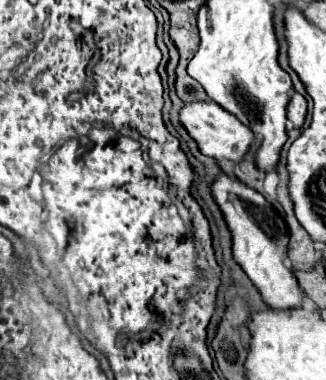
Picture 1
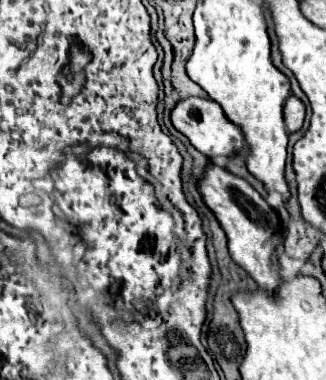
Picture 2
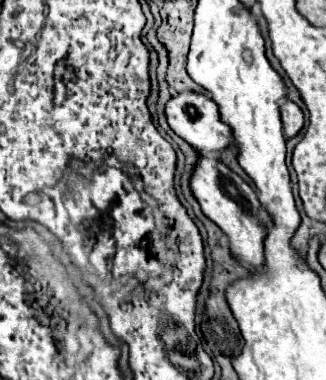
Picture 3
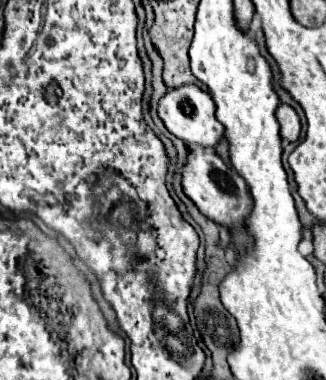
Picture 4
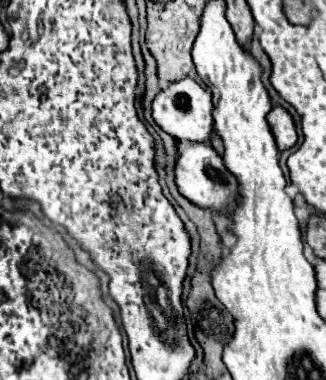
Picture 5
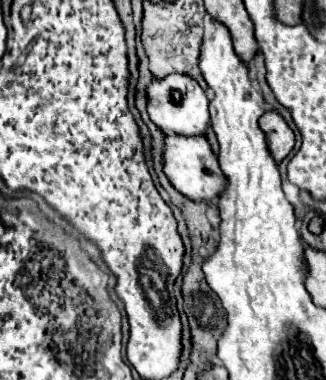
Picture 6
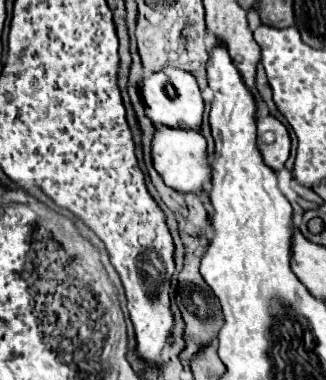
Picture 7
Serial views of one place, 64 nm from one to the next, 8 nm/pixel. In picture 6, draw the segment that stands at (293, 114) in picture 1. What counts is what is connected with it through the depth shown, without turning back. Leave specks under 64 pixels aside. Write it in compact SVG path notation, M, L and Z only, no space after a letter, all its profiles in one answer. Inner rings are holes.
M266 112L260 116L260 130L266 134L268 150L272 152L272 158L276 164L280 164L290 150L294 148L294 134L290 126L284 122L284 118L278 112Z

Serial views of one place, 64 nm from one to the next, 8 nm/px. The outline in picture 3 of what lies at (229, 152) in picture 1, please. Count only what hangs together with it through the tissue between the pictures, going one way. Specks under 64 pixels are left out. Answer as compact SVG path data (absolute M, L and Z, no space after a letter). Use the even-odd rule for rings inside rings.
M180 92L180 94L176 94L166 102L164 114L166 114L166 122L172 128L172 132L178 134L180 138L184 138L198 152L202 152L202 150L220 152L222 148L232 144L232 130L220 120L216 102L210 100L204 94L198 94L198 92Z

